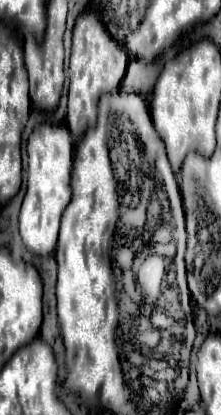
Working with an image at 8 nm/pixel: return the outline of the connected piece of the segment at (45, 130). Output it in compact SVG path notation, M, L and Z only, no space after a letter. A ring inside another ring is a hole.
M43 123L33 129L27 141L27 193L19 213L19 231L25 247L37 255L49 255L55 249L59 221L71 199L71 161L73 141L65 125Z

